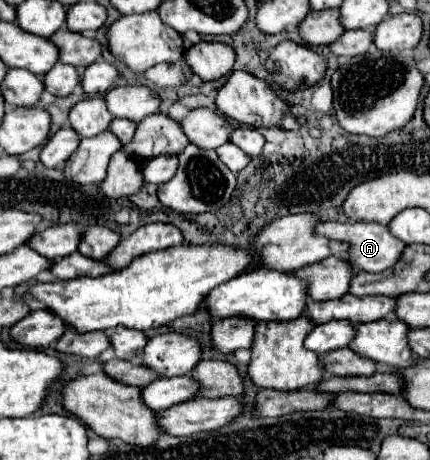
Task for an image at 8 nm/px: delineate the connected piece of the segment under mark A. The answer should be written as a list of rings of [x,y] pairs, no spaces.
[[[319,222],[315,226],[315,234],[323,236],[323,238],[331,238],[331,240],[339,240],[339,242],[347,242],[349,250],[347,250],[347,262],[357,268],[357,270],[365,270],[365,272],[383,272],[385,268],[393,266],[399,258],[401,252],[405,248],[405,244],[401,240],[397,240],[395,236],[391,236],[389,228],[383,224],[375,224],[375,222]]]

